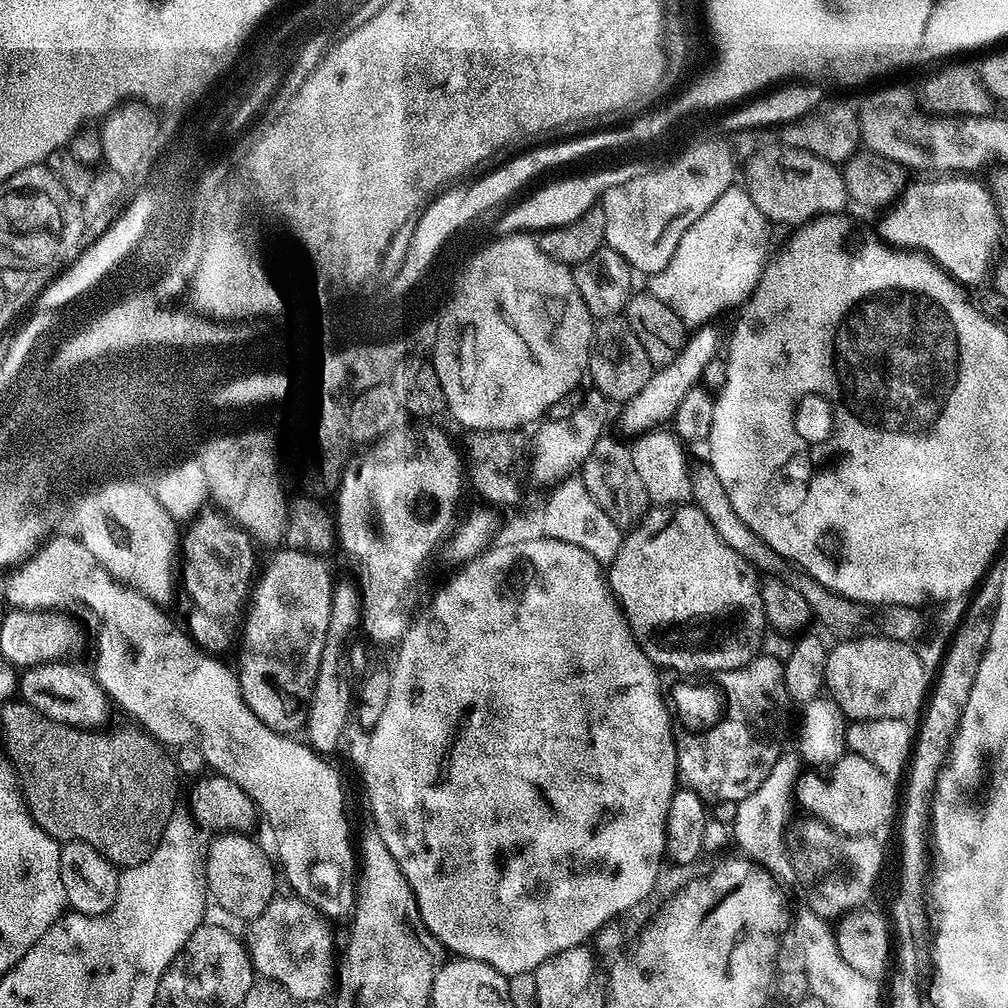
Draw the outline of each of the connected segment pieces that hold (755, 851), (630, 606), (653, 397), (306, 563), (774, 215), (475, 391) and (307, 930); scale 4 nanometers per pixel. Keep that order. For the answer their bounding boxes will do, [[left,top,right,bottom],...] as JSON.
[[732,750,802,886],[606,503,769,678],[624,323,722,430],[236,548,334,735],[743,146,850,226],[447,234,594,432],[246,896,334,1002]]

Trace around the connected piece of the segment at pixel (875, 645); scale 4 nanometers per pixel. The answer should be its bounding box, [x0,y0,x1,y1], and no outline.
[824,636,930,721]

